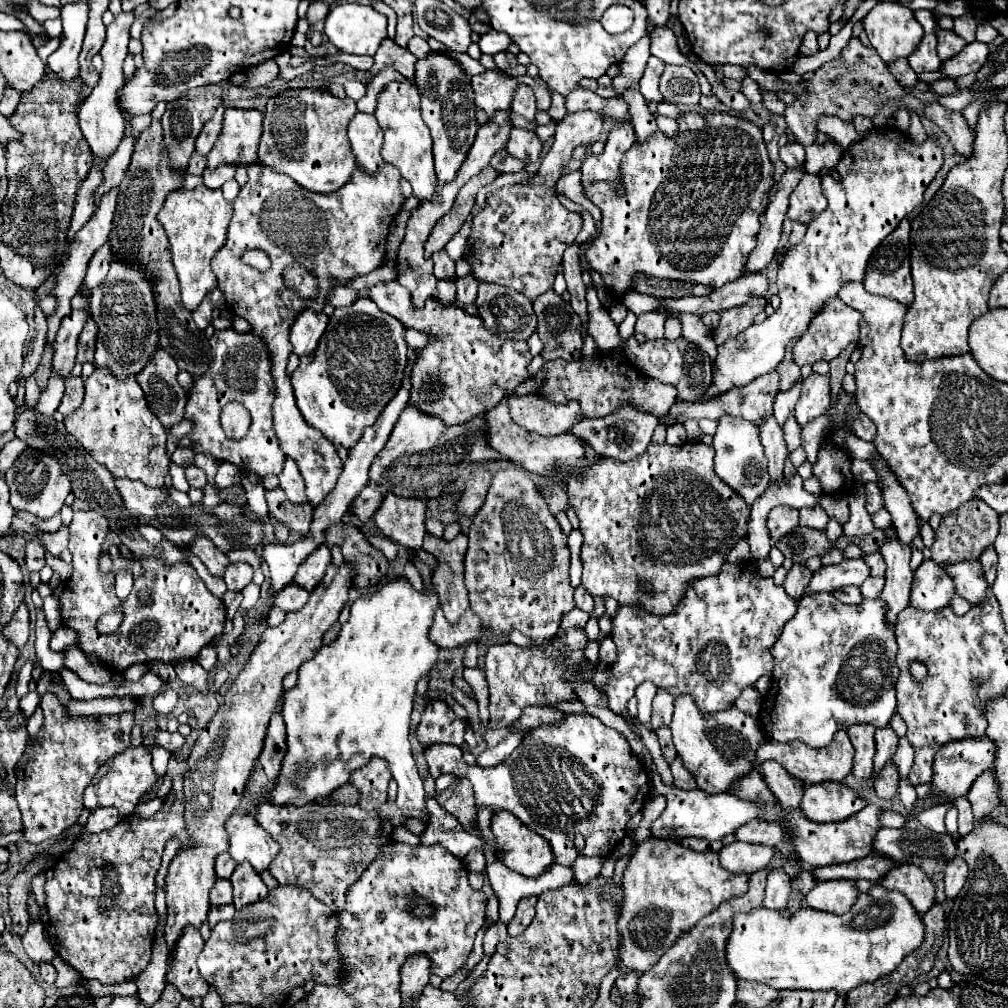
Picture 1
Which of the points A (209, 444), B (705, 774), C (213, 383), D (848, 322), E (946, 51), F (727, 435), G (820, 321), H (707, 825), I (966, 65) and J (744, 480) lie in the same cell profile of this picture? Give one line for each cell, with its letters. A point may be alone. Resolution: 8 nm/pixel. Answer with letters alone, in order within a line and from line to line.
A C
B
D G
E
F J
H
I

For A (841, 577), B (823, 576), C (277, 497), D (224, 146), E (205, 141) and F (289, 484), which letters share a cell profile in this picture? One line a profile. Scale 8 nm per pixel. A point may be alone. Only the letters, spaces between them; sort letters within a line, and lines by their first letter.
A B
C
D
E
F

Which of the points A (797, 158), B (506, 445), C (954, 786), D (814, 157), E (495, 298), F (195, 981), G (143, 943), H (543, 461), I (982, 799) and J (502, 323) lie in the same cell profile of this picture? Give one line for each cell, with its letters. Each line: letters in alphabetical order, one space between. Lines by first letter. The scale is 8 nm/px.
A
B H
C
D
E J
F
G
I

